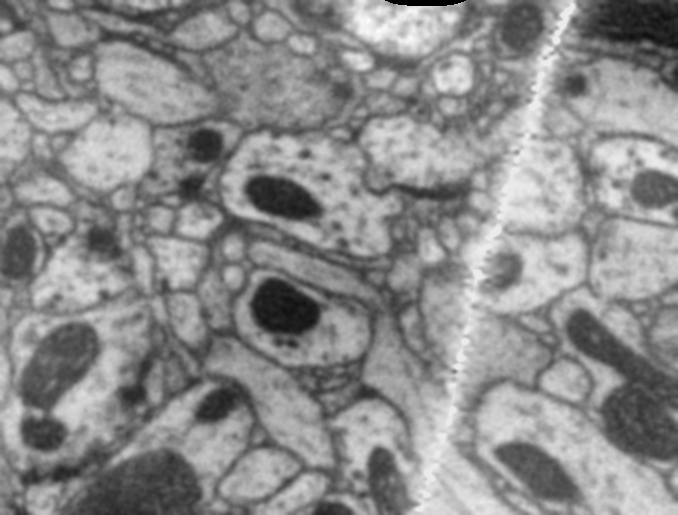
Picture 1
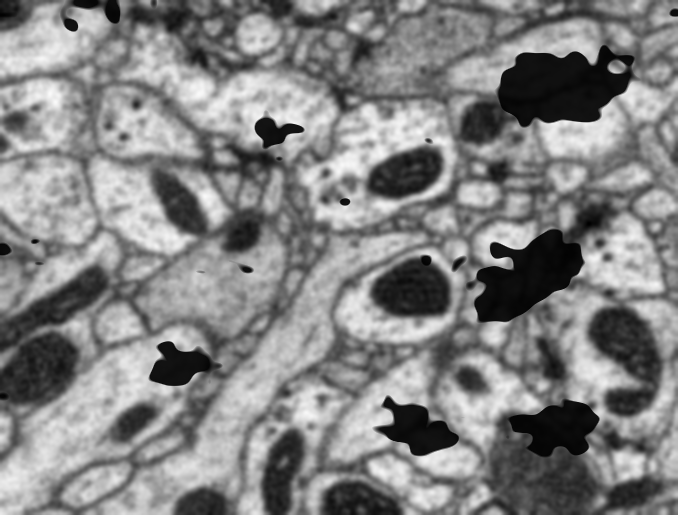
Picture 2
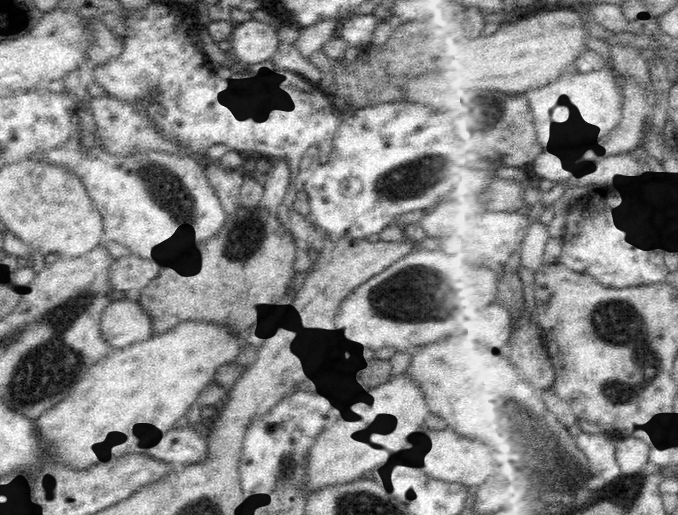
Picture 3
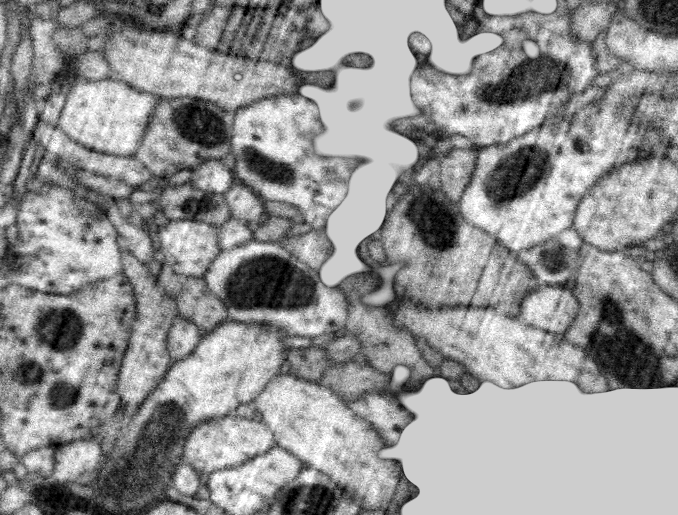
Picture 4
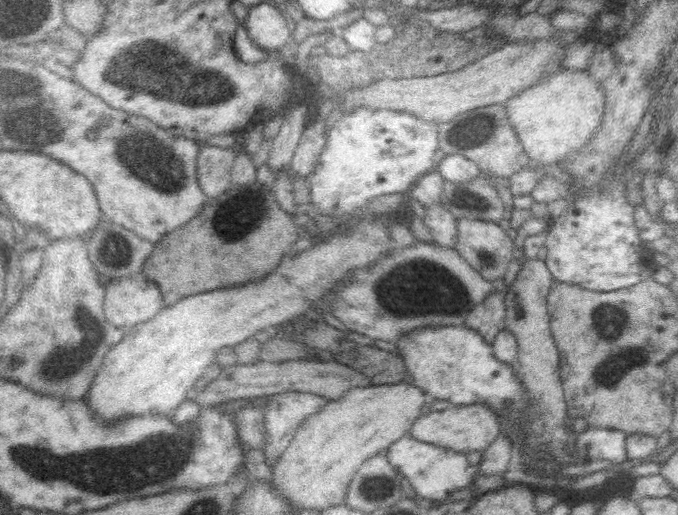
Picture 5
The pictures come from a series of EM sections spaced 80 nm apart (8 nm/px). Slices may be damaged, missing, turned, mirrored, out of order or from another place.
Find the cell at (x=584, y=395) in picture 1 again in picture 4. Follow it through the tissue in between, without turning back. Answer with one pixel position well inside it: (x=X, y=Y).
(x=553, y=309)

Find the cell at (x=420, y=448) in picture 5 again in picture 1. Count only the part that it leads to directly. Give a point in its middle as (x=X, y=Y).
(x=310, y=486)

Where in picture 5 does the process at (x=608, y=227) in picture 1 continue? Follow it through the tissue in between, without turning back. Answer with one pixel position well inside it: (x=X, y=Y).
(x=36, y=187)

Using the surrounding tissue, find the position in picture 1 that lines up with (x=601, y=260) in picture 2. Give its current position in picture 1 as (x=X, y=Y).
(x=92, y=273)

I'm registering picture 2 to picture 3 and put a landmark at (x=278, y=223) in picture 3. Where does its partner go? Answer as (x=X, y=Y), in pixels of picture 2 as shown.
(x=276, y=215)

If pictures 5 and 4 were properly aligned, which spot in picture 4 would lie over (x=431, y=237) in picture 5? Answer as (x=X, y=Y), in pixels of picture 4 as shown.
(x=255, y=238)

